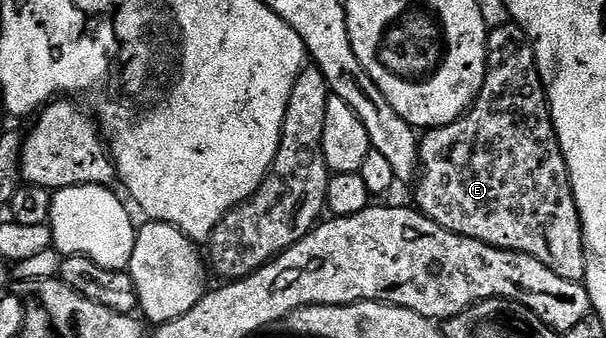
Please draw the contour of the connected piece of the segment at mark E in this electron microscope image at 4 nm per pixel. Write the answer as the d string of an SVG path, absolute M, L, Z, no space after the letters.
M515 23L500 25L488 34L488 66L480 93L468 112L463 113L456 121L449 125L439 125L436 129L427 130L419 138L419 164L418 180L416 185L416 201L420 212L425 213L435 225L440 225L446 231L457 233L470 239L478 239L482 243L492 245L496 249L509 249L515 253L525 253L538 263L550 267L562 279L567 281L583 282L586 271L586 259L584 258L584 227L580 224L580 216L576 207L576 200L572 194L572 180L566 167L566 159L560 150L560 144L556 138L556 128L552 125L552 113L548 109L548 94L544 91L544 84L540 78L540 72L536 66L536 56L532 50L532 44L528 36L522 32L520 26Z

